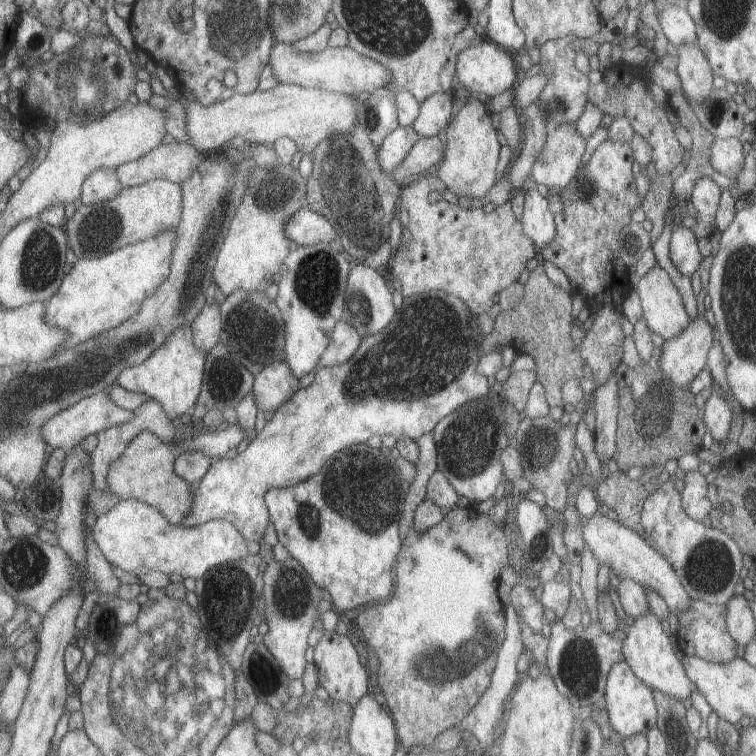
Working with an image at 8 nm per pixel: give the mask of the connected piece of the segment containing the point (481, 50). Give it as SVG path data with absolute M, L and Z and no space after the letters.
M481 42L481 44L467 48L459 54L459 58L457 58L459 86L457 88L463 94L463 98L467 98L467 96L495 98L497 94L501 94L513 86L513 80L517 78L515 68L517 66L513 64L511 54L507 54L505 48L501 48L497 42Z

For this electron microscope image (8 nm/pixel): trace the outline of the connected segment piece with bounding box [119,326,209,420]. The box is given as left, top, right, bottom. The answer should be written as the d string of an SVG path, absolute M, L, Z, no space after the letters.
M187 326L171 334L169 342L161 350L157 350L155 356L151 356L143 366L125 370L119 378L119 384L127 390L149 394L149 398L161 402L167 414L171 414L171 418L175 420L181 418L183 414L191 414L193 406L199 402L205 388L207 360L209 360L209 352L199 350L199 346L195 344L195 328Z

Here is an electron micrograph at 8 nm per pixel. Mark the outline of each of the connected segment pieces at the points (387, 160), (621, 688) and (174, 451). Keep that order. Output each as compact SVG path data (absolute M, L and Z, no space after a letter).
M413 126L407 128L395 128L391 134L387 134L381 142L381 146L377 148L377 156L379 156L379 164L381 168L391 174L401 162L403 158L409 154L409 150L413 148L413 144L419 140L421 136L413 130Z
M623 660L619 664L613 664L609 678L607 678L607 688L605 688L605 710L611 728L621 734L623 738L629 738L633 734L647 734L651 728L657 726L657 704L653 698L653 690L641 682L629 664Z
M143 432L127 448L123 458L119 458L119 462L111 466L109 482L111 482L113 496L117 500L149 502L157 506L161 512L165 512L173 524L181 526L197 506L197 498L195 498L197 486L193 486L187 478L183 478L177 472L179 458L181 458L181 450L177 444L163 442L155 432Z

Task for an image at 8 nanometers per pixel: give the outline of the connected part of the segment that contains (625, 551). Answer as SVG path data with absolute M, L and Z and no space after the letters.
M595 514L589 518L587 526L583 526L583 538L585 538L587 546L595 552L595 556L601 560L601 564L605 564L609 570L615 570L617 578L633 578L641 586L649 586L667 602L669 610L677 616L679 616L679 612L689 608L691 596L681 586L681 580L679 580L677 572L673 570L673 566L667 562L667 558L661 552L651 548L645 542L645 538L641 538L641 534L637 534L635 530L625 528L617 520Z

